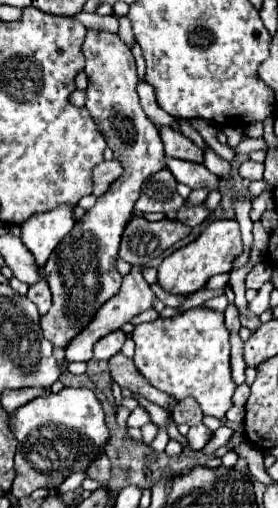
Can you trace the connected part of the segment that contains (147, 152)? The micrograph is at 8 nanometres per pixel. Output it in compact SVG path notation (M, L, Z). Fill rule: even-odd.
M88 31L82 53L86 57L88 75L86 109L92 113L92 119L98 125L100 133L106 137L114 157L124 165L124 173L96 201L96 205L76 221L74 229L68 233L68 237L64 237L64 241L60 241L42 269L44 279L52 291L52 307L41 317L40 325L44 337L60 349L66 349L68 343L94 319L96 311L118 293L122 275L116 271L116 255L124 225L134 213L140 185L166 165L160 133L140 107L136 93L138 77L132 51L116 33Z

